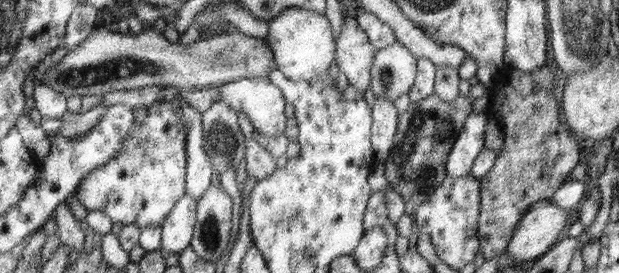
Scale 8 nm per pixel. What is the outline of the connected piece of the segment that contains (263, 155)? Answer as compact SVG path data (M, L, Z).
M237 112L237 123L245 137L246 171L249 175L255 175L258 180L265 180L277 170L277 159L253 138L254 126L243 112Z

